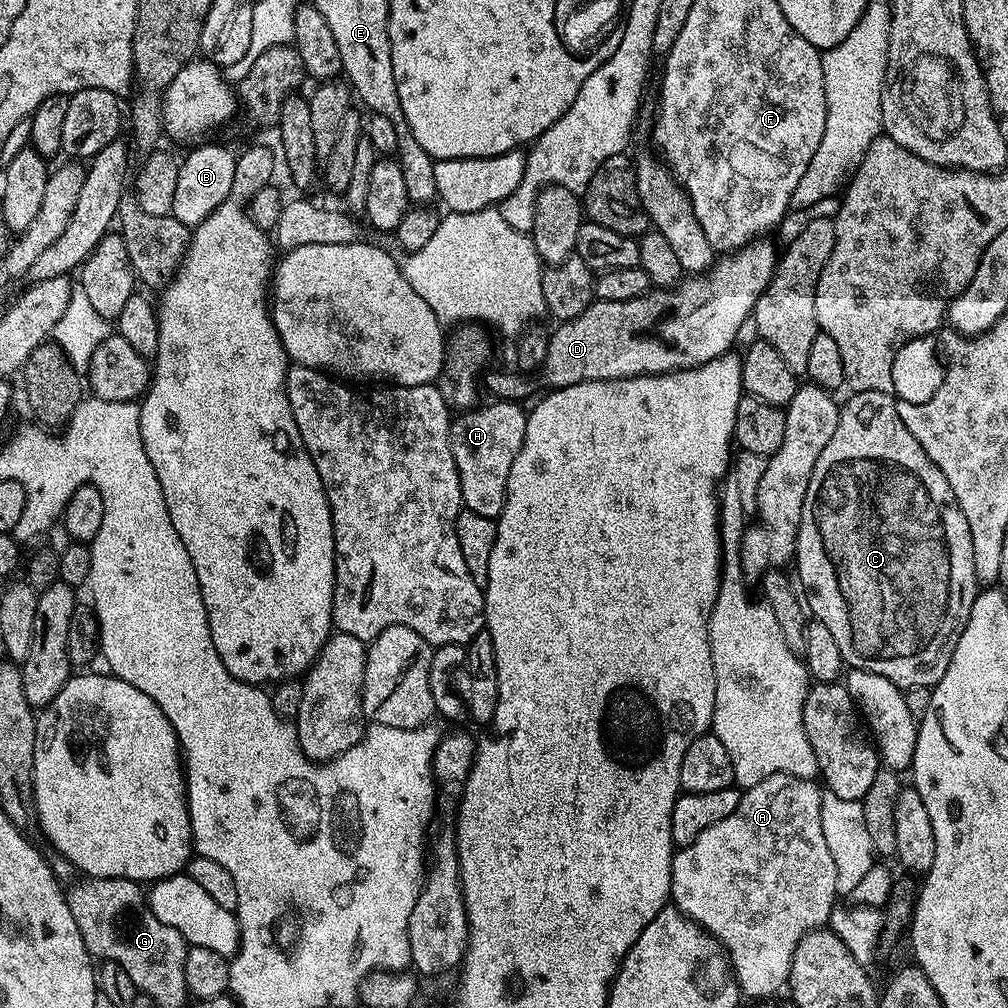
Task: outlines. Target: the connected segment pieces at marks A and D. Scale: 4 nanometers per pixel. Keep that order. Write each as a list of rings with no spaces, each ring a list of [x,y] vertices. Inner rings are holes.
[[[770,774],[752,788],[743,789],[734,814],[702,830],[690,846],[673,855],[671,903],[728,949],[732,972],[745,997],[760,1000],[783,989],[798,942],[807,932],[825,927],[831,921],[832,909],[837,907],[837,871],[822,830],[822,802],[822,788],[815,779]]]
[[[757,238],[753,240],[751,244],[747,244],[745,248],[738,248],[731,254],[721,255],[707,272],[689,275],[687,278],[681,279],[675,287],[657,287],[655,290],[645,292],[644,295],[638,298],[630,298],[622,302],[593,299],[592,305],[586,310],[582,310],[582,314],[578,314],[578,318],[557,323],[555,325],[556,329],[551,329],[548,337],[548,349],[546,350],[544,365],[542,367],[544,380],[548,383],[547,387],[549,389],[565,388],[566,386],[574,386],[578,382],[625,380],[631,376],[659,376],[661,372],[678,372],[682,368],[697,368],[706,362],[710,362],[714,358],[731,353],[736,344],[738,330],[742,326],[742,322],[749,320],[753,313],[755,313],[758,298],[762,298],[766,286],[770,286],[770,278],[776,269],[777,259],[778,248],[775,248],[775,246],[768,241],[768,238]]]

